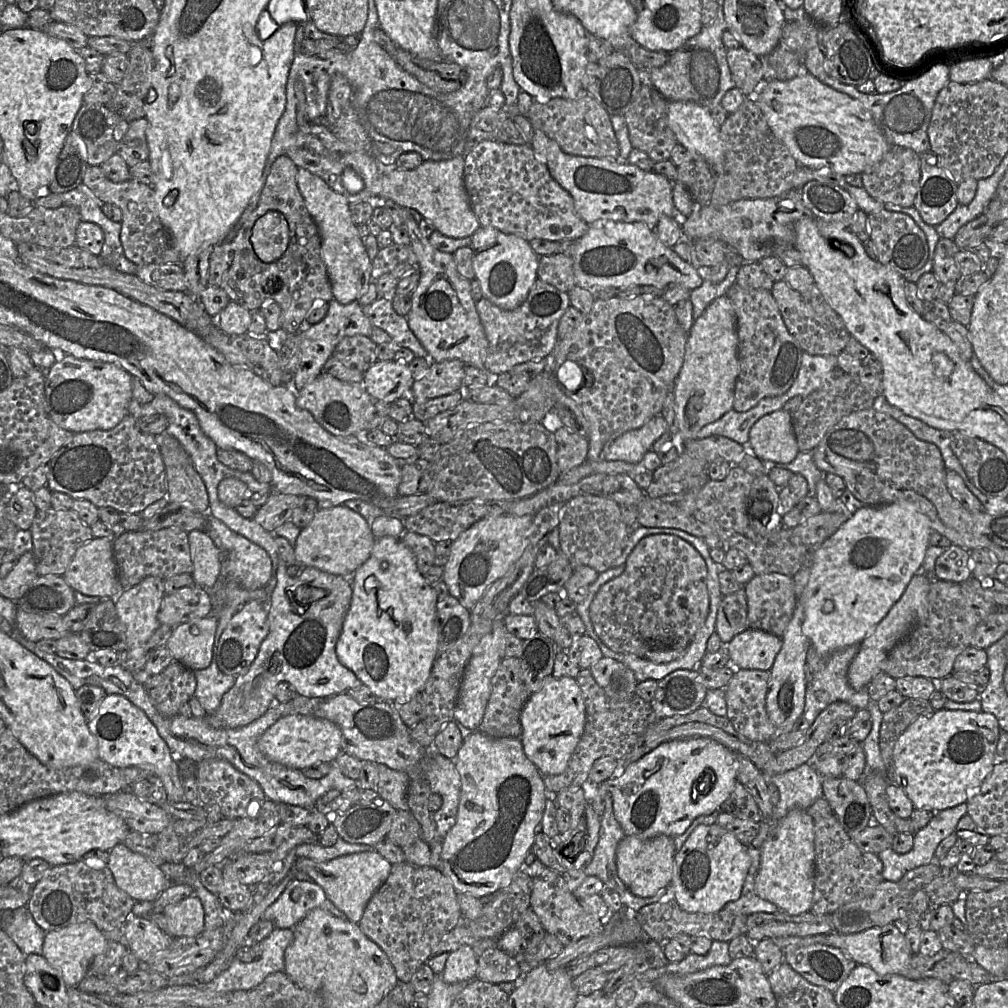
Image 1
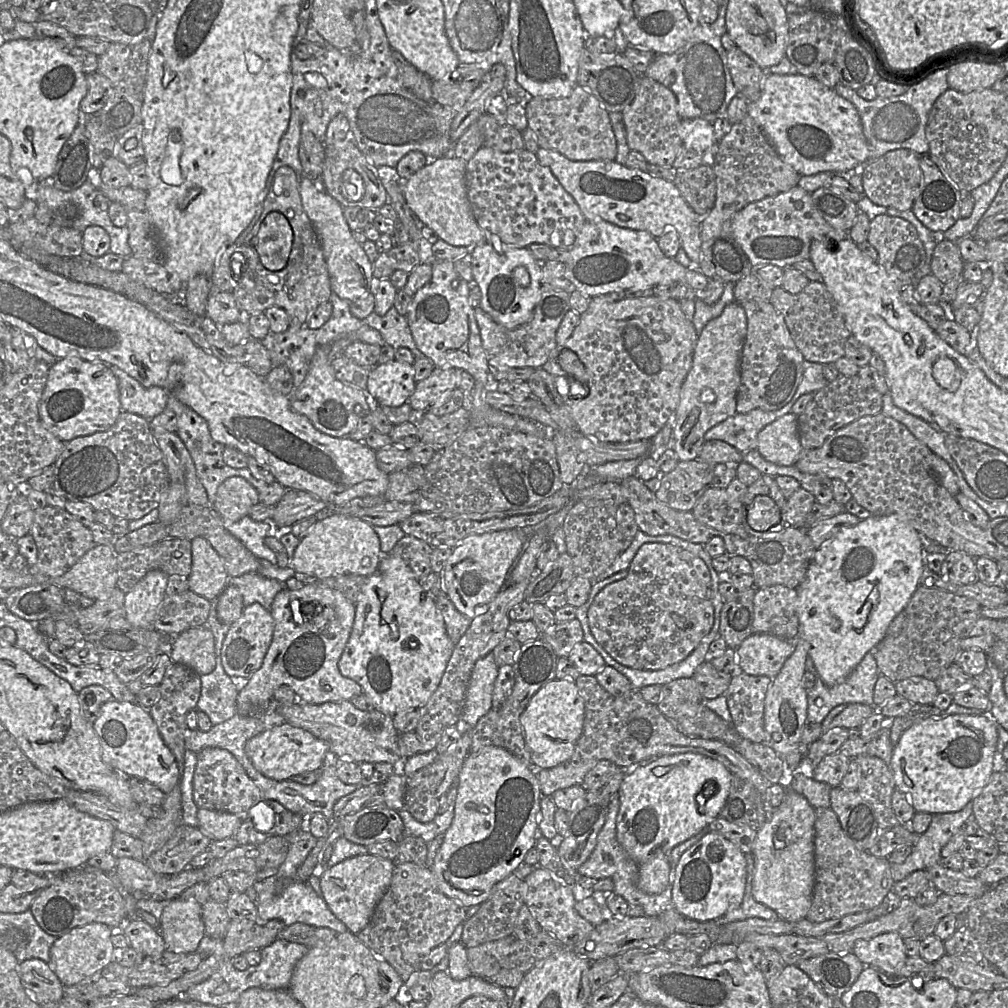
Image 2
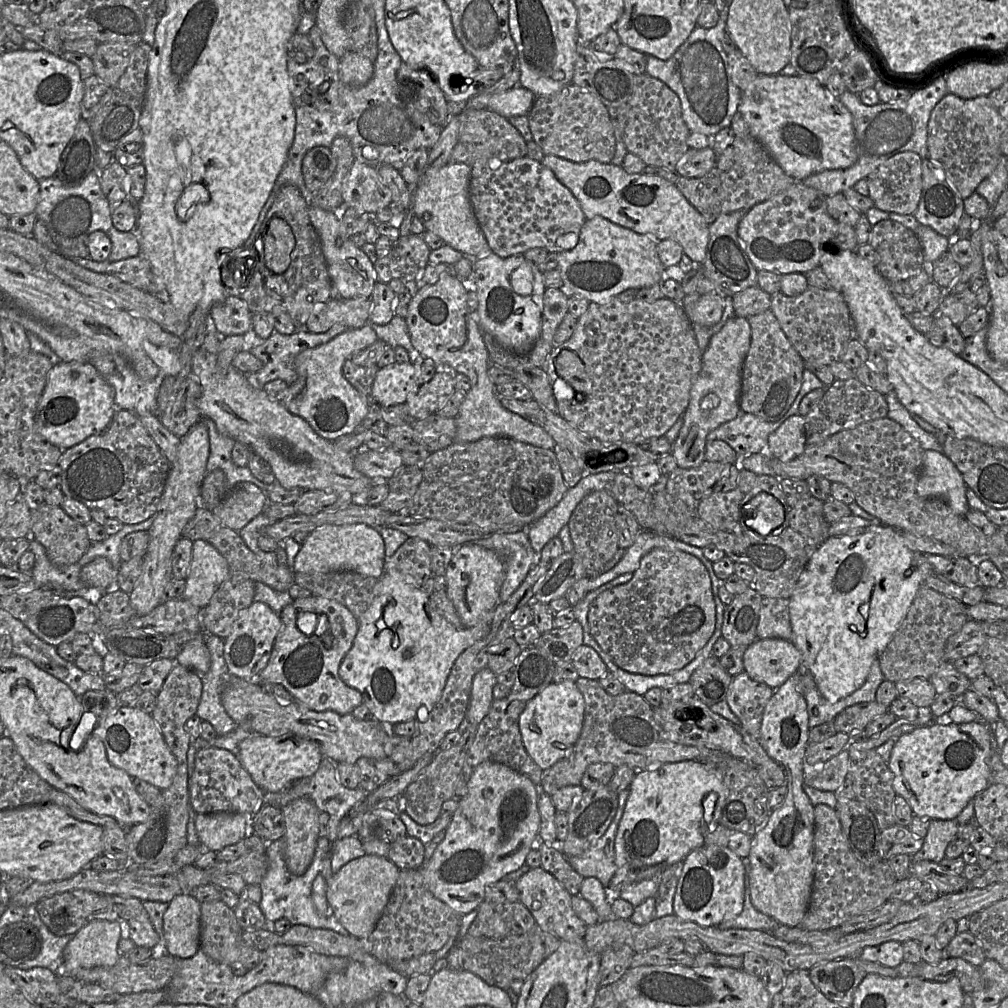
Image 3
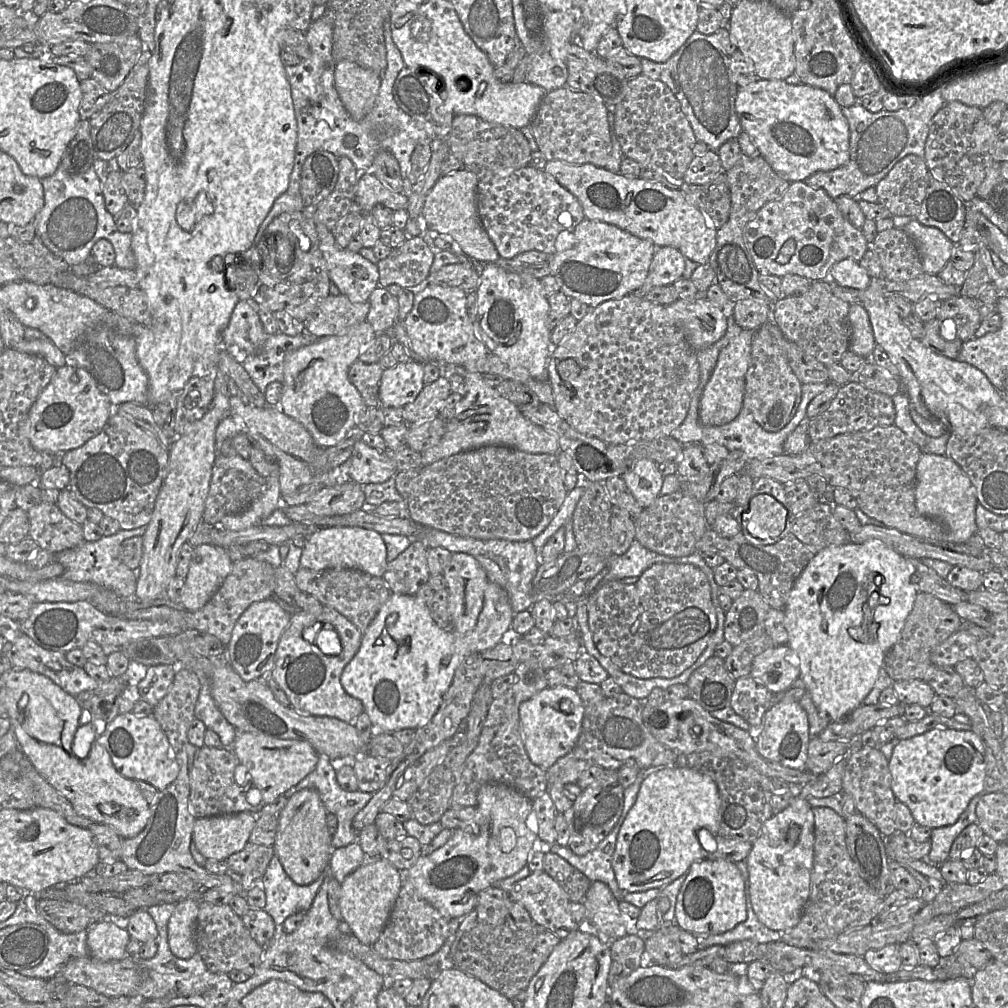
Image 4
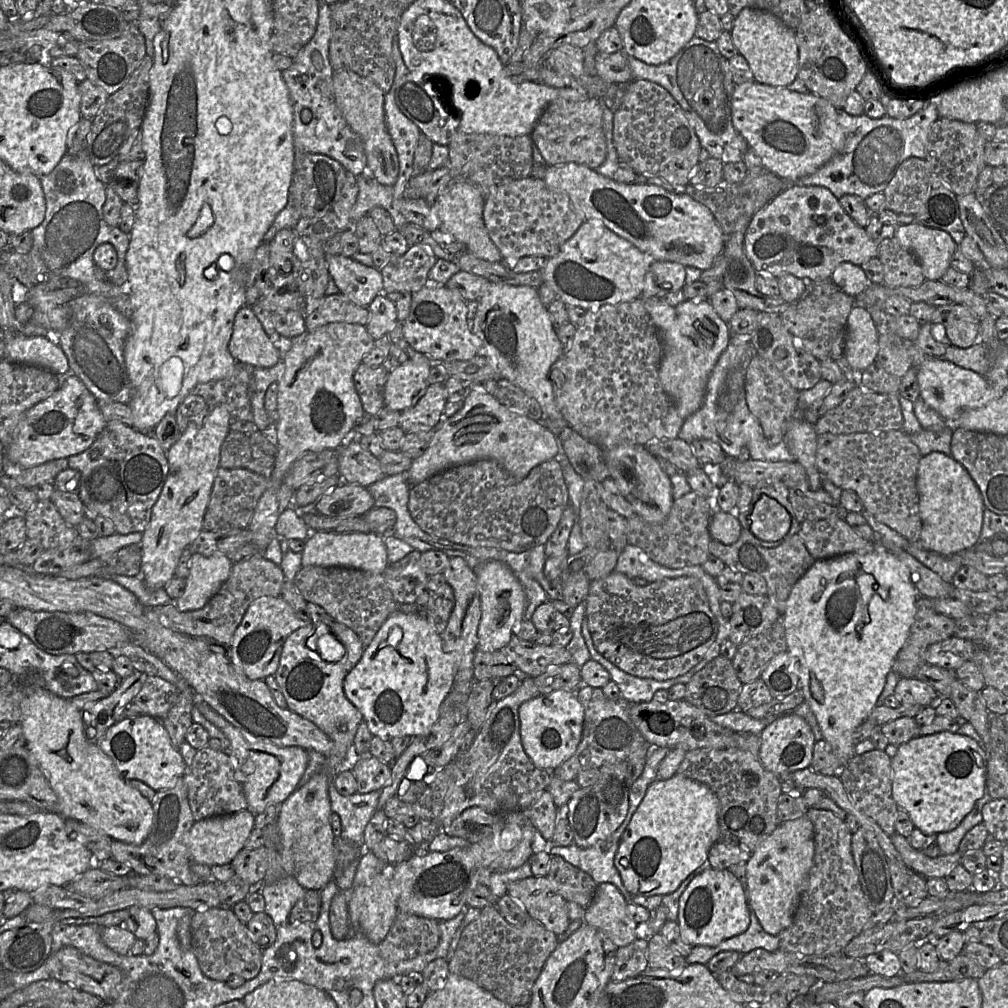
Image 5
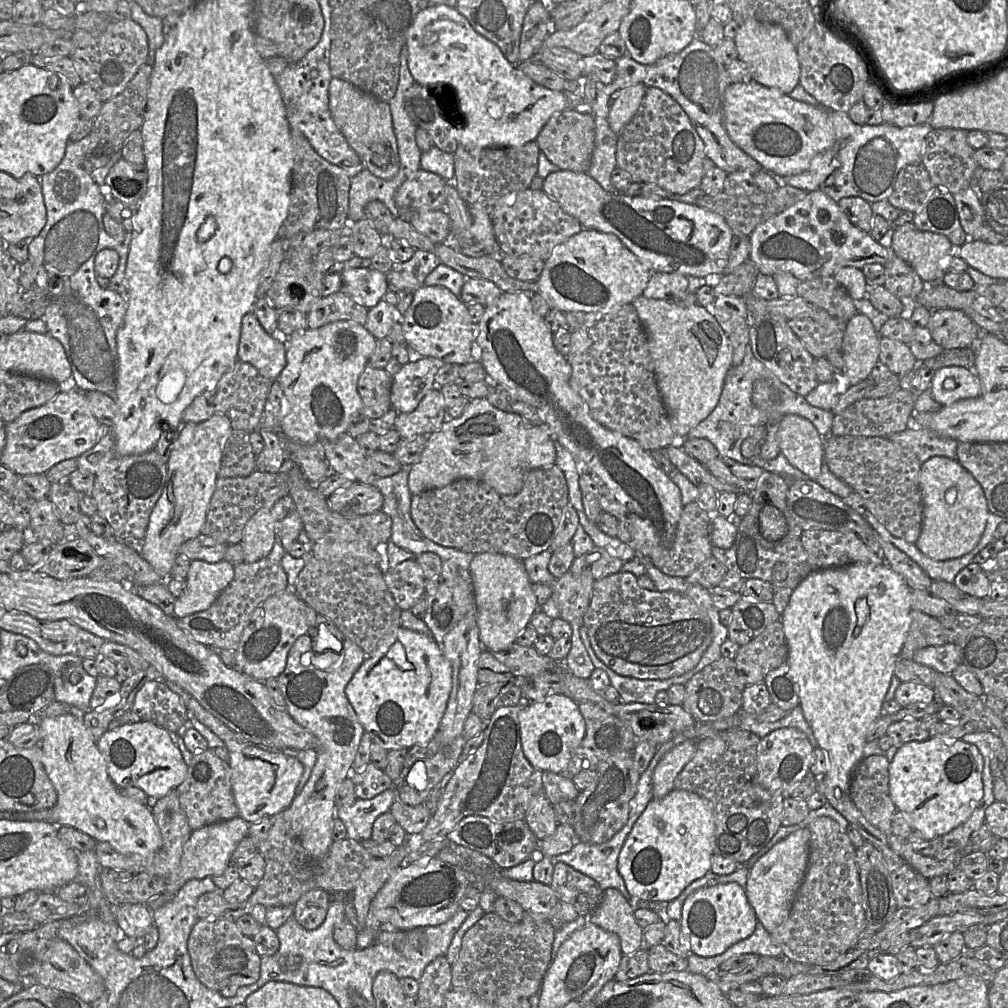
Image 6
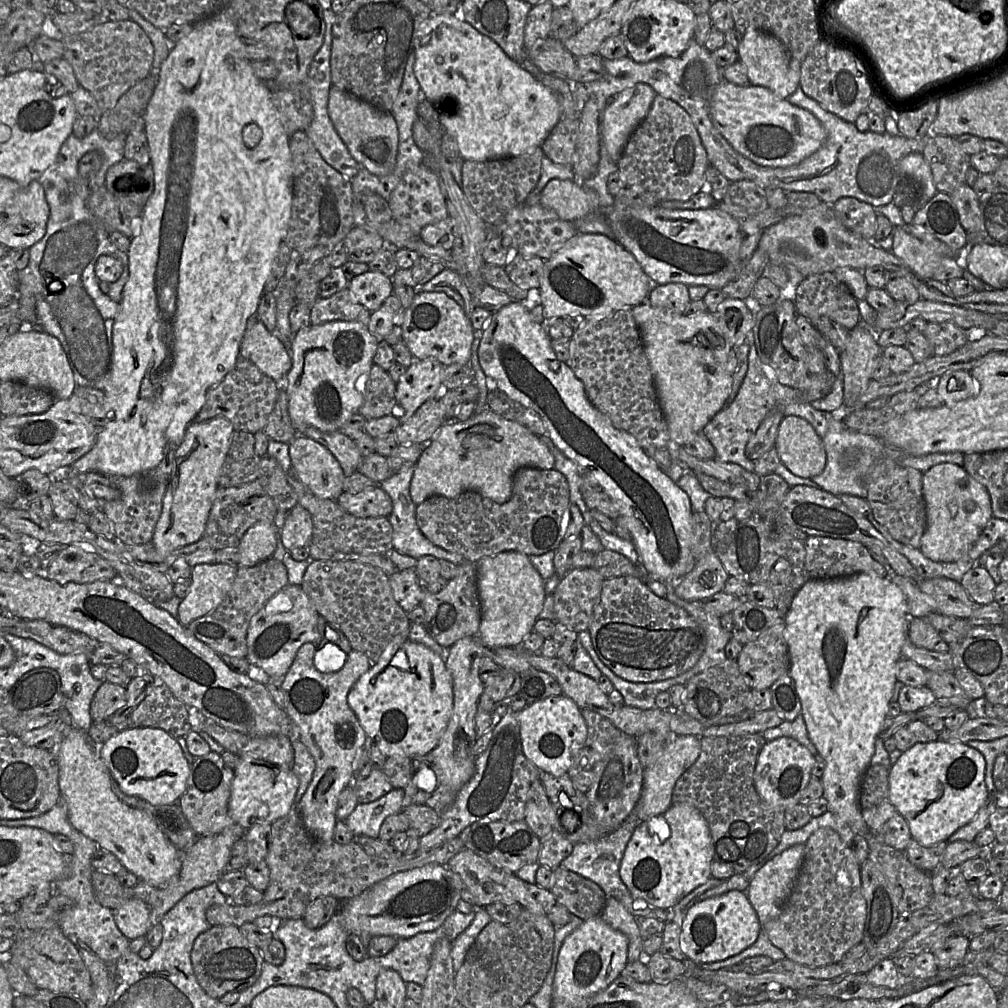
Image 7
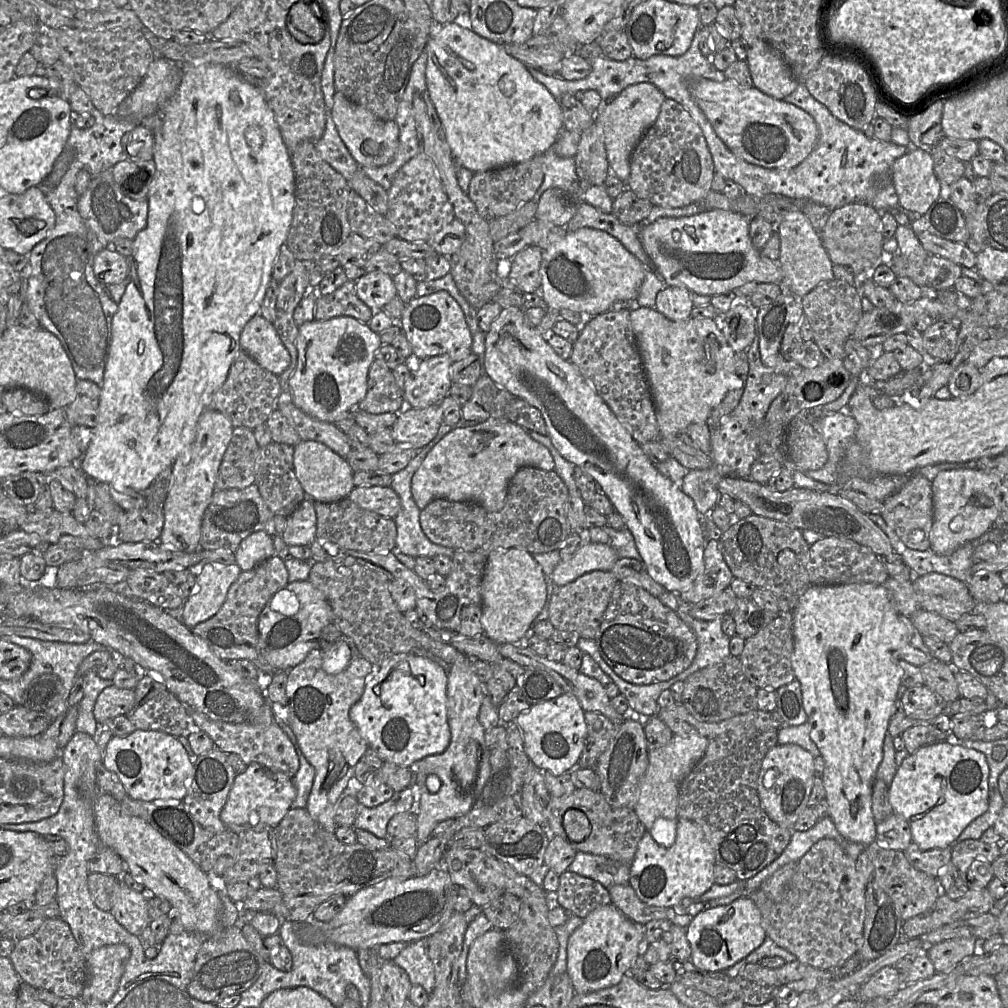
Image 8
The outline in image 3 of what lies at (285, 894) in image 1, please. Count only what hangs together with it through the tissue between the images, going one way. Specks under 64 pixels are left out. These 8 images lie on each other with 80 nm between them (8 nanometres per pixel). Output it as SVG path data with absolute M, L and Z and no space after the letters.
M284 838L267 842L266 856L268 867L266 874L259 884L262 896L258 904L266 921L273 924L275 921L284 918L292 925L299 924L311 928L330 929L342 936L351 936L333 914L330 916L321 916L313 904L312 884L315 878L321 873L323 867L322 861L327 856L327 853L323 849L320 849L320 847L316 847L312 863L303 875L297 876L288 871L284 860L284 850Z

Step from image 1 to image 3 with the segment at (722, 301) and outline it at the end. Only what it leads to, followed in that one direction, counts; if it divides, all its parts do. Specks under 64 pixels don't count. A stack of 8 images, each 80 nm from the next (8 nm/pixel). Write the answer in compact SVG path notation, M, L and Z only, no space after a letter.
M734 315L715 333L701 356L701 370L690 389L689 404L683 424L672 444L672 455L680 468L695 468L705 461L707 434L733 420L740 410L742 369L751 343L748 319Z

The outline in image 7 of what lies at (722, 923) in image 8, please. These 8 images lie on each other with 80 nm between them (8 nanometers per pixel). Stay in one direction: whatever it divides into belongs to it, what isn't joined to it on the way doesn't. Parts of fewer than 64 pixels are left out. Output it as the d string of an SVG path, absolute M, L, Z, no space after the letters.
M731 890L693 904L682 921L681 947L686 961L696 964L722 961L741 953L758 938L758 916L745 892Z

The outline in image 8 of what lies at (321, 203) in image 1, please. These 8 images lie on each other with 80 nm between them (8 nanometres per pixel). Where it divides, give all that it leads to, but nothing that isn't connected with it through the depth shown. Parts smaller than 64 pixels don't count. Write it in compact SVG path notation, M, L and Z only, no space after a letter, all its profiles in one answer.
M382 272L366 273L356 280L355 285L358 298L373 312L383 309L397 296L393 277Z

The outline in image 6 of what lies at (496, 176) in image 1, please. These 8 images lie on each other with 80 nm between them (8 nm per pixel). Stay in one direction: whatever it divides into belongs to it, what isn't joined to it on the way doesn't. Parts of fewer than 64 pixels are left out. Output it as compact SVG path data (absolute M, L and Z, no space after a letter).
M531 188L501 197L490 213L496 241L503 254L548 260L553 250L579 233L583 226L542 190Z

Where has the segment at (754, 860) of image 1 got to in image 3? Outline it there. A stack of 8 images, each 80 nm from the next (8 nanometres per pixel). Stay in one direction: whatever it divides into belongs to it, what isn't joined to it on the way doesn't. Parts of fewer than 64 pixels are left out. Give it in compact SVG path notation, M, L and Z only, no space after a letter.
M748 876L742 912L737 917L721 923L718 927L722 929L739 928L760 930L770 933L778 925L779 923L776 920L759 912L752 905L750 898L750 877Z

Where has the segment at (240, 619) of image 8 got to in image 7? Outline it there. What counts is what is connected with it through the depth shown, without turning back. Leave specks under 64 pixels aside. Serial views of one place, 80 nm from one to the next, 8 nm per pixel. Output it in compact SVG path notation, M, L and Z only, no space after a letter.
M269 558L252 567L237 567L234 583L221 604L213 612L193 620L186 628L219 655L245 658L247 632L252 617L287 585L287 568L277 559Z

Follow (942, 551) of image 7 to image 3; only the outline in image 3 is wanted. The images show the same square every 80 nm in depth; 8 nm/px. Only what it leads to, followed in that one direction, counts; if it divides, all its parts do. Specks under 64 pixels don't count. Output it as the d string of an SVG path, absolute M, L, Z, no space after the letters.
M925 450L916 485L924 499L941 498L958 515L965 517L970 507L966 498L967 485L954 463L943 453Z

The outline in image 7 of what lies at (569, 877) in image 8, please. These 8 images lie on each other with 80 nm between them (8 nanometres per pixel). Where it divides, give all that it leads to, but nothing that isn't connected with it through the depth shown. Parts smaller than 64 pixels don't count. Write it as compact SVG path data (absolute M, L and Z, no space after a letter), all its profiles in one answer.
M561 866L554 870L551 891L557 904L584 921L600 915L607 901L605 892L598 884Z

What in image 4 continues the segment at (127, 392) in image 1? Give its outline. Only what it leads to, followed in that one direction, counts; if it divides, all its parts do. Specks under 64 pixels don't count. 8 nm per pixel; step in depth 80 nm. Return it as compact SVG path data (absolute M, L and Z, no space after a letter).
M65 364L56 369L30 409L29 439L32 446L43 452L61 455L76 449L96 436L106 425L115 407L102 393L91 374L84 368Z

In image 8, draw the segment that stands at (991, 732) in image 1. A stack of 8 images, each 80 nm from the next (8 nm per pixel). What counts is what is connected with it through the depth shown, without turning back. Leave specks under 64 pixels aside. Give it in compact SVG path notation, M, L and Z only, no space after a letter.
M945 742L924 746L904 759L888 787L894 814L903 817L911 831L912 842L921 850L949 847L962 831L988 808L989 766L985 755L962 744Z

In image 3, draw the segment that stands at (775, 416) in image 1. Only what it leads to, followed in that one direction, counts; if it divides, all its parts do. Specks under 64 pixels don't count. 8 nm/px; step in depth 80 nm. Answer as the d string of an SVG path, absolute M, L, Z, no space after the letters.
M804 417L786 418L768 437L768 453L783 462L798 457L806 447Z

